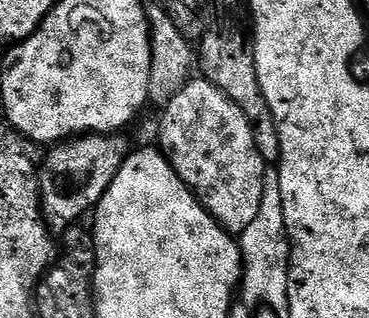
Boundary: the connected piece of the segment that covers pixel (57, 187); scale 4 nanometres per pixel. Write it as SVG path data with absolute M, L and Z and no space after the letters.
M80 135L45 152L48 154L44 157L42 173L46 179L40 183L40 207L53 234L63 235L79 222L76 221L79 217L87 213L89 216L95 210L110 183L114 183L114 175L118 175L129 152L130 146L124 135Z

